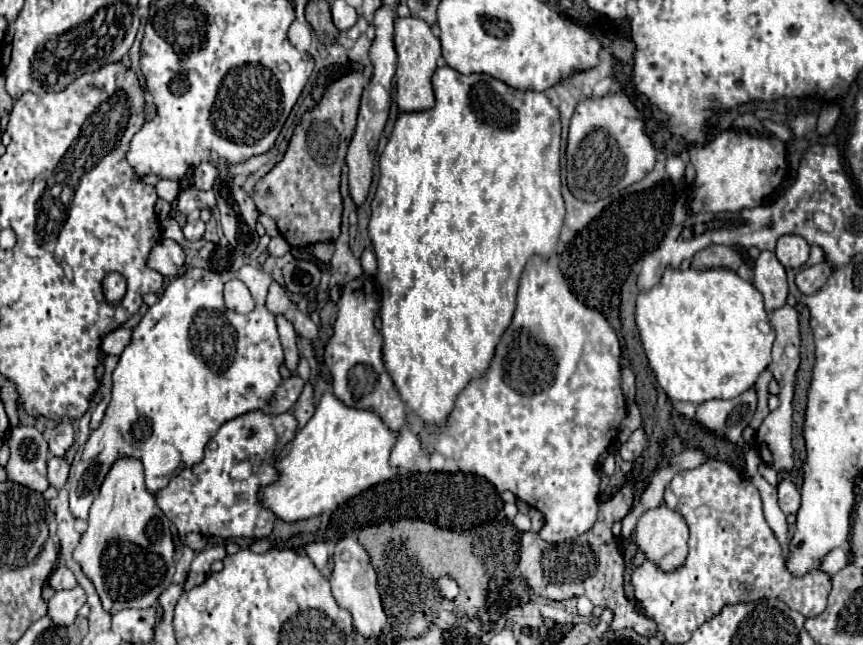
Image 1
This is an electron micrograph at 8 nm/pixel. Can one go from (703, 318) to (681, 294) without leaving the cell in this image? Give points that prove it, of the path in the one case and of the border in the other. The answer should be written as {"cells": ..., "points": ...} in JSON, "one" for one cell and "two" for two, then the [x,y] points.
{"cells":"one","points":[[705,315]]}

